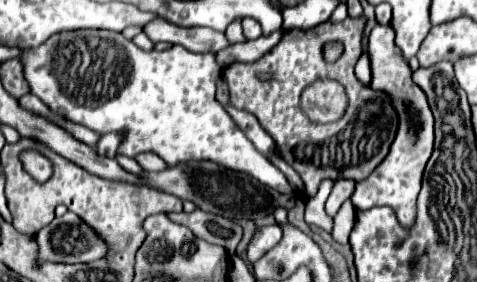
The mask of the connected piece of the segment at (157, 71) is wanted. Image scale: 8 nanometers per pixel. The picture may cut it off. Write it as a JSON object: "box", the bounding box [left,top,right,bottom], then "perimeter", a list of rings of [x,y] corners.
{"box":[20,30,294,194],"perimeter":[[[68,30],[56,32],[56,36],[50,36],[40,46],[26,48],[20,54],[20,62],[24,66],[24,78],[30,86],[30,94],[38,96],[54,114],[72,118],[72,122],[100,134],[122,132],[124,140],[118,148],[120,154],[134,158],[140,152],[156,152],[170,166],[188,160],[216,160],[224,168],[248,172],[280,194],[294,192],[286,176],[254,148],[224,106],[216,100],[216,80],[220,78],[222,68],[218,66],[214,54],[196,54],[184,46],[172,46],[164,52],[144,52],[120,32]]]}

